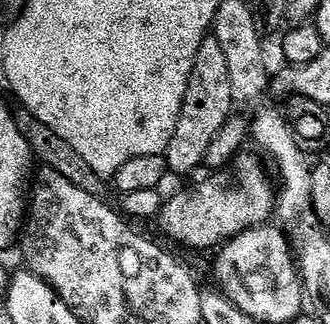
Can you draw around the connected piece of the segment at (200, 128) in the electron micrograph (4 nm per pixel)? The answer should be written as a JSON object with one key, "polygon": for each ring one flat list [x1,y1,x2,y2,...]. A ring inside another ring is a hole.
{"polygon":[[213,37,204,42,202,51,196,55,193,70,196,75,195,92,192,93,191,100,184,105,183,116,178,122,174,122,175,133,165,152,168,168,179,175,187,175,190,171,197,170,199,166,201,168,204,166,217,133,221,133,228,119,232,118,231,106,236,106,237,103,227,54]]}

